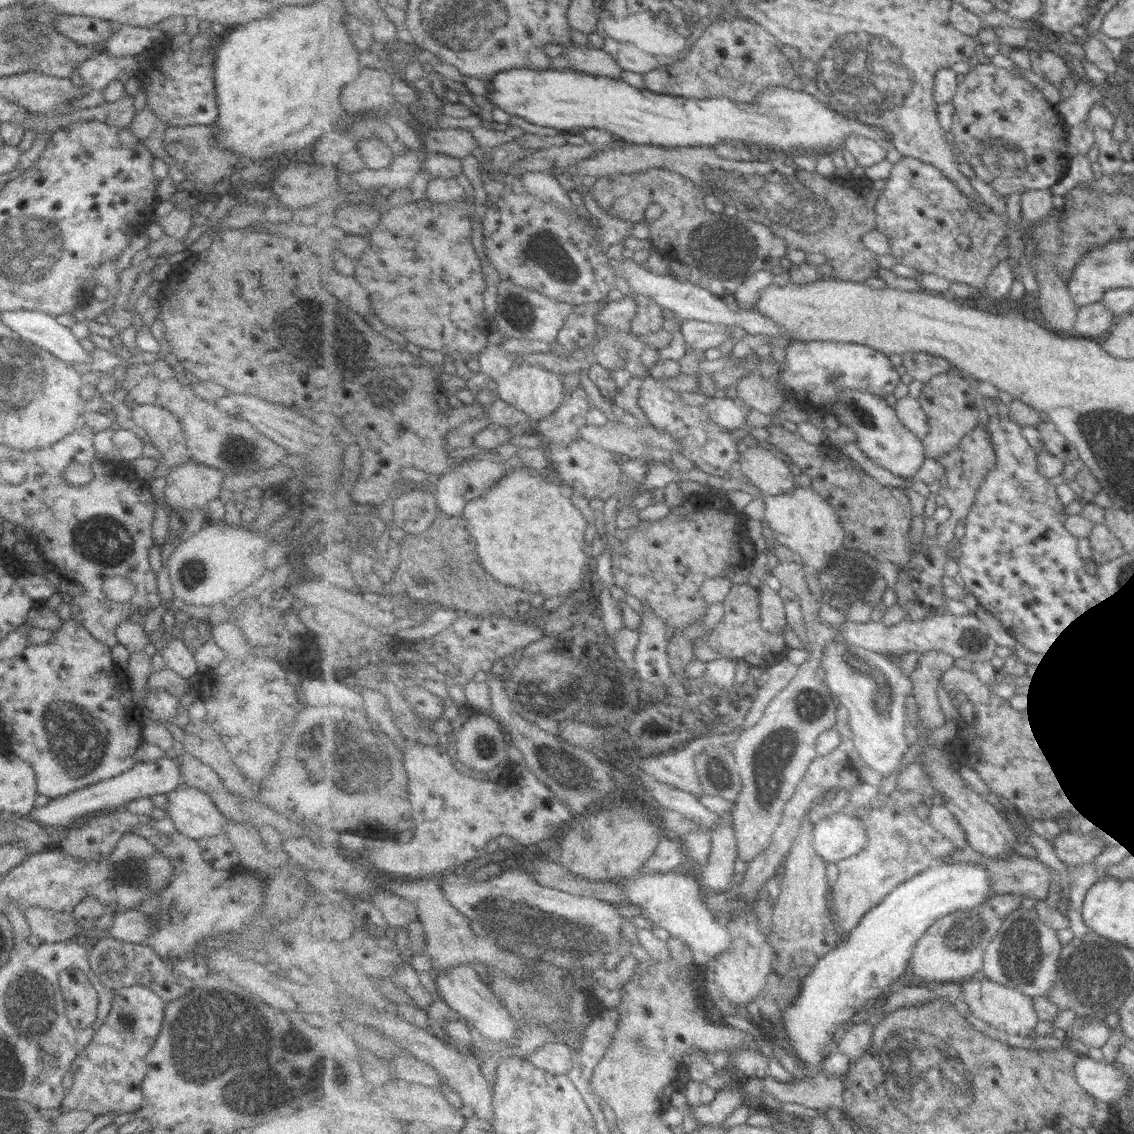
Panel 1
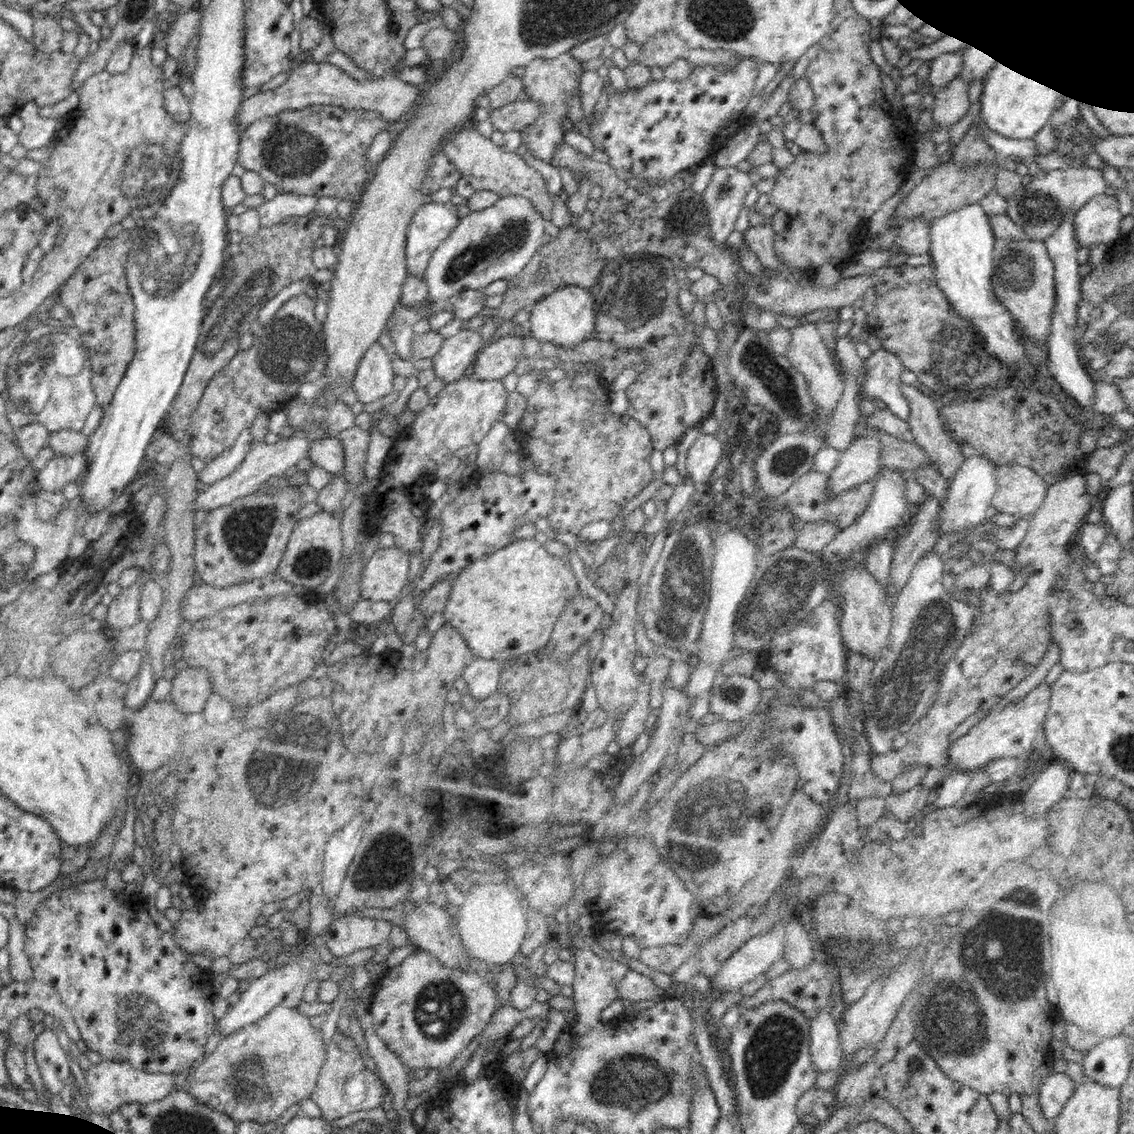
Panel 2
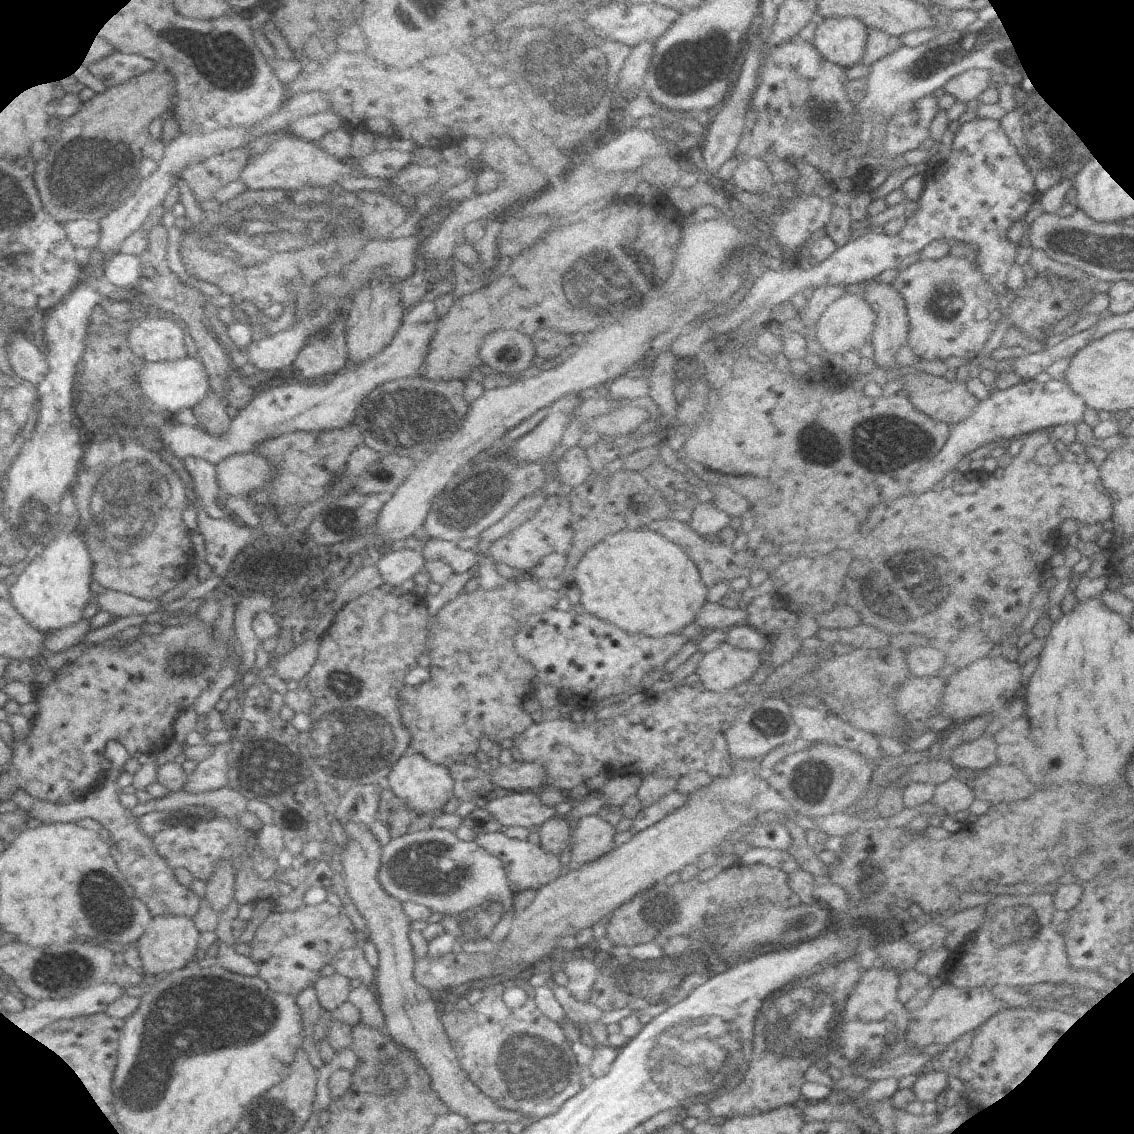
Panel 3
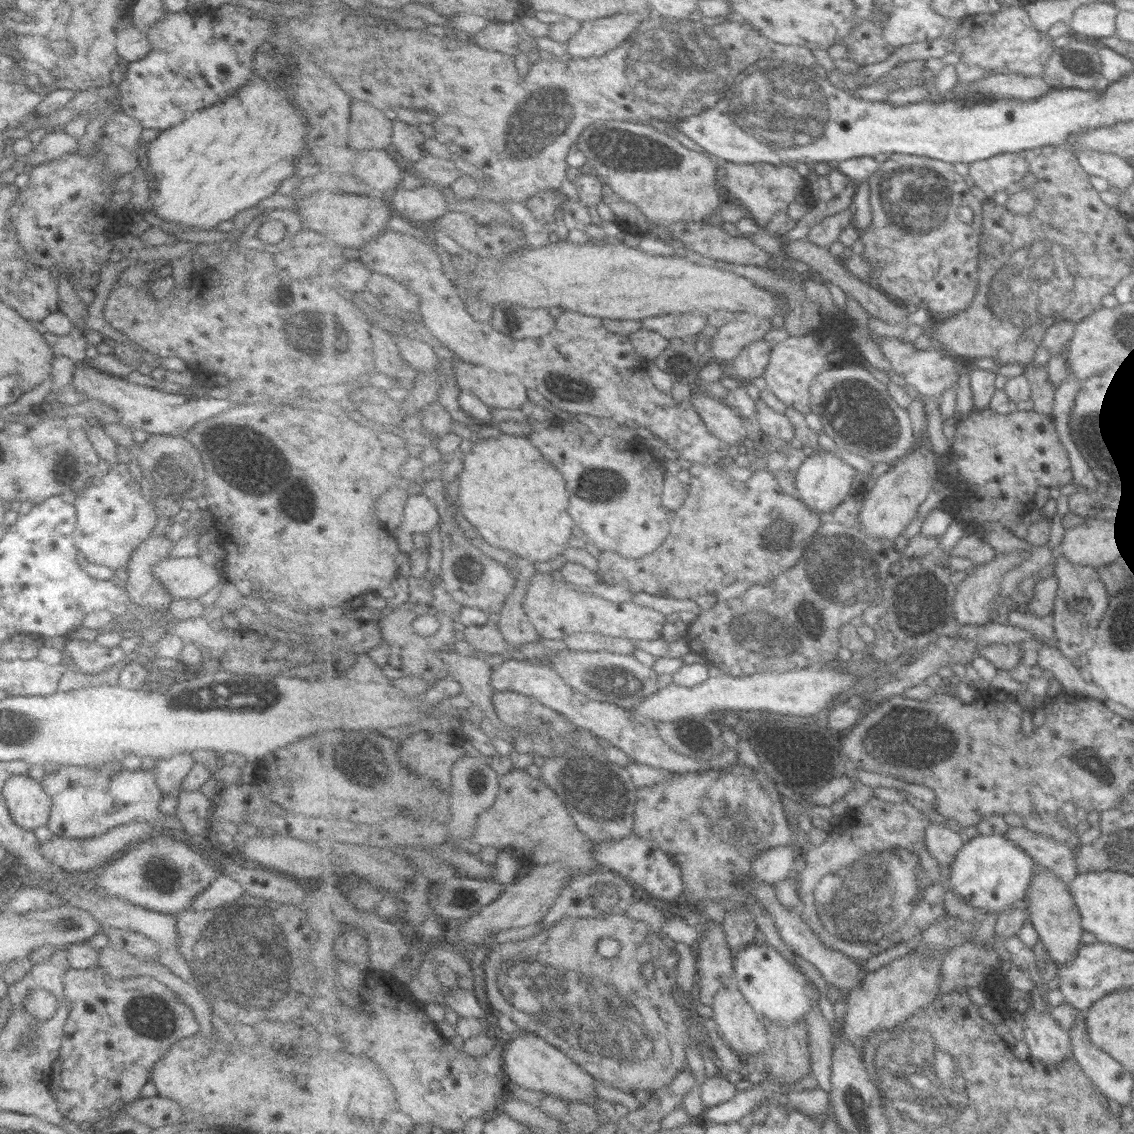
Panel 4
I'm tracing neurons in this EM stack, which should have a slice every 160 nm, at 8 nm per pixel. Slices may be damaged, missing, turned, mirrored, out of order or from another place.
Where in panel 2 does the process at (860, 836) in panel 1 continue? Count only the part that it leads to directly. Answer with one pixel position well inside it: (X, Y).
(886, 368)

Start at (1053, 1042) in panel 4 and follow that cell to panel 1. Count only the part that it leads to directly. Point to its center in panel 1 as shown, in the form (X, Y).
(1002, 1006)

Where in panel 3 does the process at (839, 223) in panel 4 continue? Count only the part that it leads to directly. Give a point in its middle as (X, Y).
(579, 974)

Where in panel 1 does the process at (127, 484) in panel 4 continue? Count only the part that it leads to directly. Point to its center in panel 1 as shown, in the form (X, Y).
(91, 533)

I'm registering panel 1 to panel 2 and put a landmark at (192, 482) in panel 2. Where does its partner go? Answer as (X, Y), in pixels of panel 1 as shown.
(570, 182)

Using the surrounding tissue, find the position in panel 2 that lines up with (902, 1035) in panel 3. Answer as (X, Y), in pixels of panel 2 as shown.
(16, 401)

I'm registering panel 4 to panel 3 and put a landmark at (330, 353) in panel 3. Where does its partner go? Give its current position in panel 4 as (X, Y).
(611, 883)

